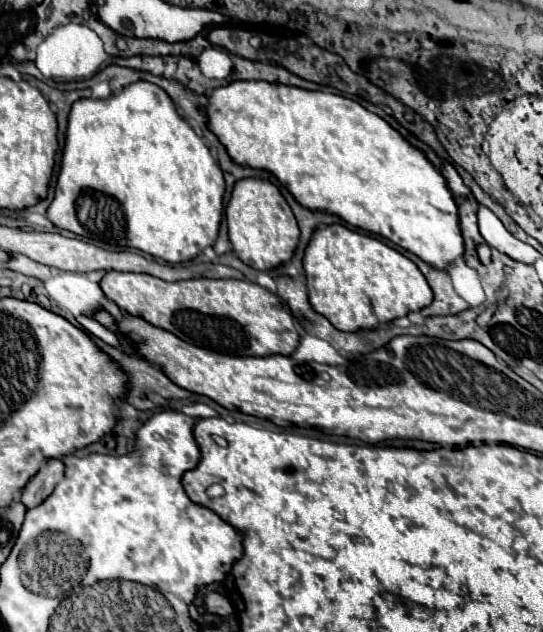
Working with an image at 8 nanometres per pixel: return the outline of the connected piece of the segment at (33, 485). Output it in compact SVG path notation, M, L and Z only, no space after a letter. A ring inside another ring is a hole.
M52 459L52 461L46 461L40 469L40 473L36 473L30 483L24 487L22 491L22 505L26 509L34 509L38 505L42 505L48 495L54 491L54 487L62 481L64 477L64 463L60 459Z

